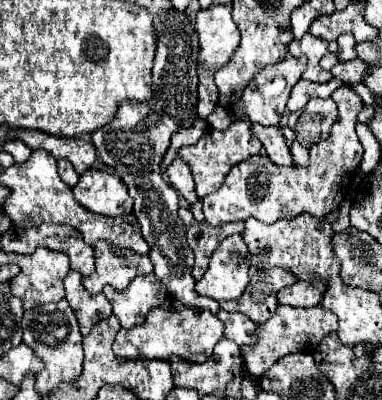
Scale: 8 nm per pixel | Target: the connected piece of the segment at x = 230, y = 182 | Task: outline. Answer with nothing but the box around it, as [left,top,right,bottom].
[202,85,364,225]

